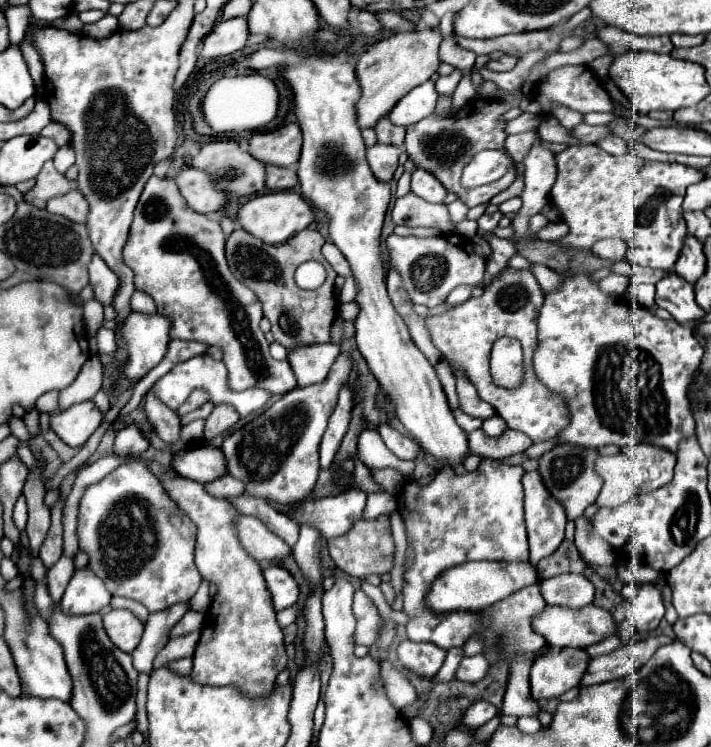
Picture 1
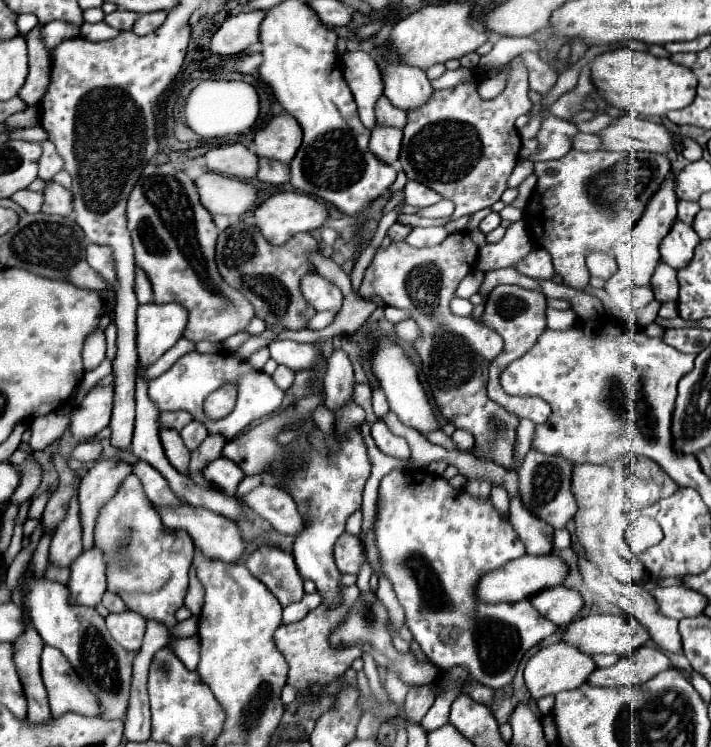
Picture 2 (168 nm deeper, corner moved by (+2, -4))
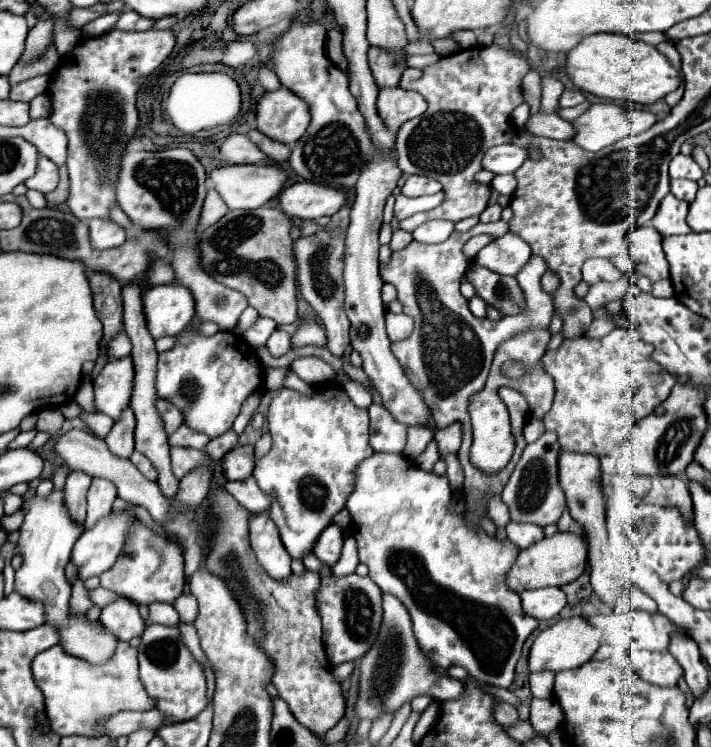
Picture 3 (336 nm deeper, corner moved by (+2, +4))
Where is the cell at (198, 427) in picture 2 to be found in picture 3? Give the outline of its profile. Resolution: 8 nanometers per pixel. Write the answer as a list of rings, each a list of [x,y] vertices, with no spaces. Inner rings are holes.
[[[181,425],[173,435],[169,435],[171,447],[187,447],[187,449],[203,449],[209,443],[207,435],[201,435],[185,425]]]

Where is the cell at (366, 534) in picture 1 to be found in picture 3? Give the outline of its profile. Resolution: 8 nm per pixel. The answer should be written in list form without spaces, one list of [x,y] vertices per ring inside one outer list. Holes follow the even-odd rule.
[[[331,523],[323,529],[323,533],[317,537],[315,545],[313,545],[313,555],[317,559],[321,559],[325,565],[335,565],[335,561],[341,555],[341,547],[343,547],[343,537],[341,537],[341,529]]]

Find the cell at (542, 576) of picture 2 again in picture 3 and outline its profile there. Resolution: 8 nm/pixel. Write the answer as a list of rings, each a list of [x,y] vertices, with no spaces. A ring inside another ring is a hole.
[[[555,533],[553,537],[543,539],[541,543],[535,543],[533,547],[519,553],[515,565],[507,575],[507,585],[517,593],[539,587],[563,587],[575,581],[585,571],[585,565],[587,565],[587,539],[579,533]]]

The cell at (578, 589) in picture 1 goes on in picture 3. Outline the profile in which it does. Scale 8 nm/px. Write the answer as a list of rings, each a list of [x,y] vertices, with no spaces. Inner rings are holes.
[[[543,587],[543,589],[529,589],[521,591],[521,607],[523,613],[535,619],[553,619],[565,607],[567,597],[557,587]]]

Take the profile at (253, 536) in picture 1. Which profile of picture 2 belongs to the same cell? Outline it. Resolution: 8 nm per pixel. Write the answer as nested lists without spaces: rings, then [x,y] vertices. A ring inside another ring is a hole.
[[[181,505],[181,507],[171,507],[171,509],[157,507],[157,511],[161,513],[161,519],[169,529],[185,529],[191,535],[195,547],[213,559],[233,563],[233,561],[239,561],[247,549],[247,539],[239,531],[237,523],[231,519],[225,519],[223,515],[217,515],[213,511],[205,511],[205,509],[193,507],[193,505]]]

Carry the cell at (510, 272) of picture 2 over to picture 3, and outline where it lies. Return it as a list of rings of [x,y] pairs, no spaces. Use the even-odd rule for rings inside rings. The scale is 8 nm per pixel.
[[[623,275],[623,279],[617,281],[617,283],[601,283],[597,287],[591,287],[591,291],[585,297],[585,301],[589,303],[591,311],[597,311],[599,307],[605,307],[605,303],[623,297],[628,287],[631,283],[635,283],[636,279],[636,275]]]

